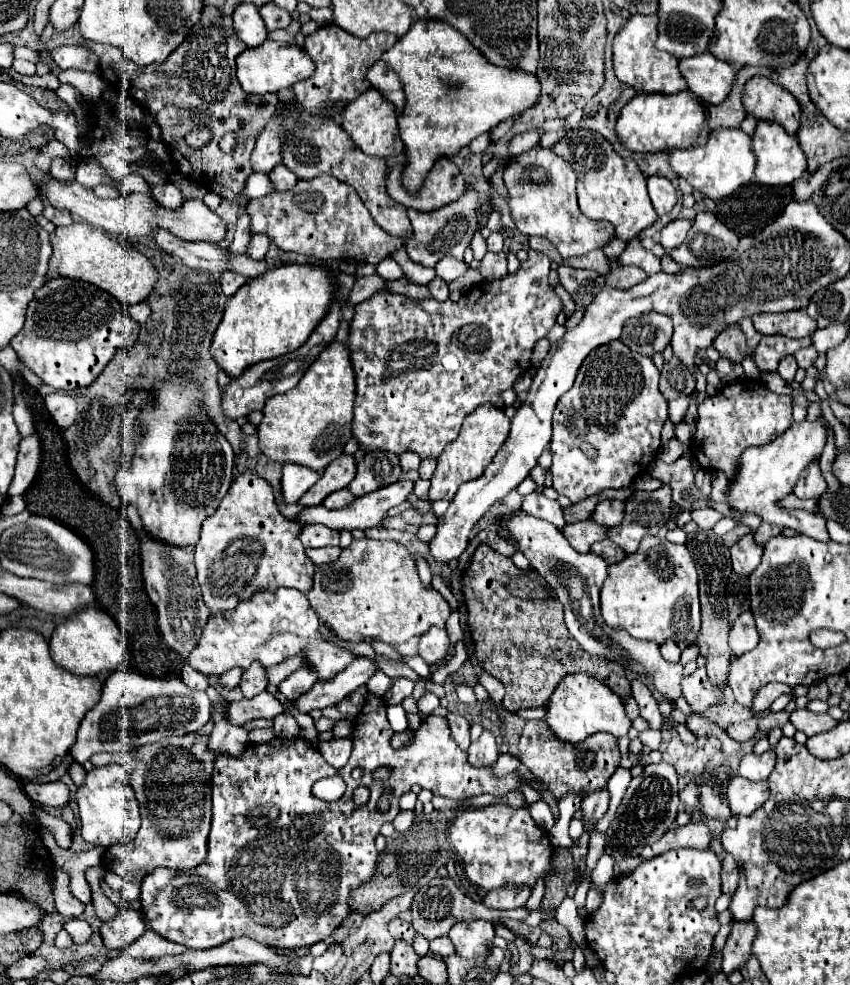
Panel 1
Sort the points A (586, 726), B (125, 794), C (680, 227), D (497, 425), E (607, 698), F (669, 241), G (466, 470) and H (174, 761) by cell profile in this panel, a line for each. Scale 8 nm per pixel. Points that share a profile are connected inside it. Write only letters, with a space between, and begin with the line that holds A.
A E
B
C F
D G
H

